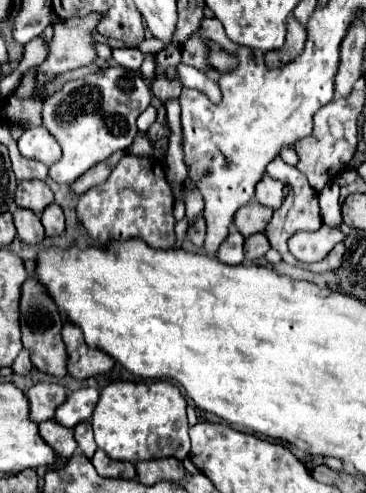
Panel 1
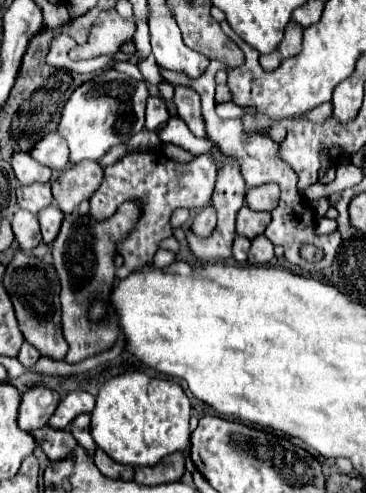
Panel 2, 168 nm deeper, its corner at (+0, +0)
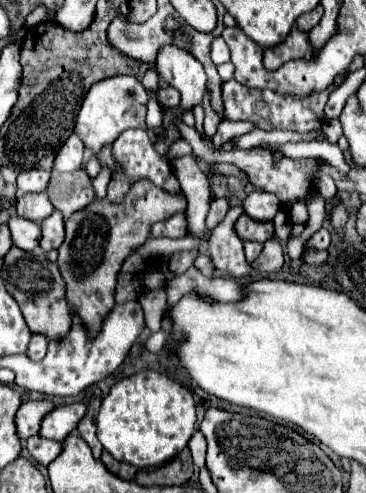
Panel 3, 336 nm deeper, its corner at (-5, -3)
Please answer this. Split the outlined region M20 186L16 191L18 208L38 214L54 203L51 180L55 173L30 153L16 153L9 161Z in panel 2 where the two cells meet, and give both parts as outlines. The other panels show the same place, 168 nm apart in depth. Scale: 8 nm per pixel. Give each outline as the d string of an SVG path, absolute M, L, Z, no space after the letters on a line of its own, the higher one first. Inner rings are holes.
M16 153L9 162L21 186L48 183L55 175L48 167L33 159L30 153Z
M51 182L35 183L29 186L19 186L16 191L18 208L22 208L33 214L38 214L54 203L51 192Z

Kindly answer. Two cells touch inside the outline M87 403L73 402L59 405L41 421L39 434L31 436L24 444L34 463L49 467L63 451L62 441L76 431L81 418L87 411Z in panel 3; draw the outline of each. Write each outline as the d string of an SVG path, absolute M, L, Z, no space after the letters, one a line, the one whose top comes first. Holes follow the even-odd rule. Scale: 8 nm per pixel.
M83 402L59 405L41 421L40 436L58 442L65 441L68 434L76 431L87 409L87 403Z
M40 434L31 436L24 444L34 463L49 467L49 464L63 451L63 443L58 440L46 439Z

